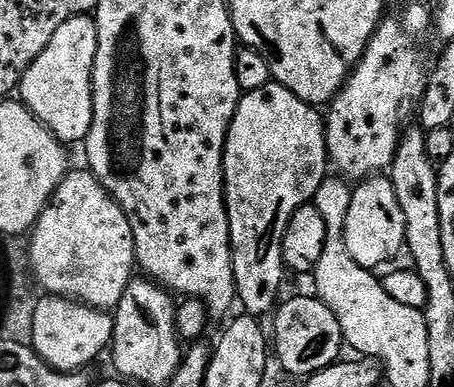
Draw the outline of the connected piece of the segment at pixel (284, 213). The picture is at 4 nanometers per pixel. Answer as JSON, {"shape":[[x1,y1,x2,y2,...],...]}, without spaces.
{"shape":[[267,80,264,86,251,90,242,95,239,107,231,121,231,127,227,133,227,143,223,153,223,184,227,196,227,215,229,216,229,232,231,233,231,267,233,268,233,280,235,281,235,297,238,305,244,306,246,313,251,316,268,315,280,301,279,289,283,286,283,233,297,208,308,205,314,199,315,193,322,182,329,177,329,159,327,157,327,131,325,129,325,118,316,107,310,106,308,102,302,102,297,95,289,92,280,82]]}

